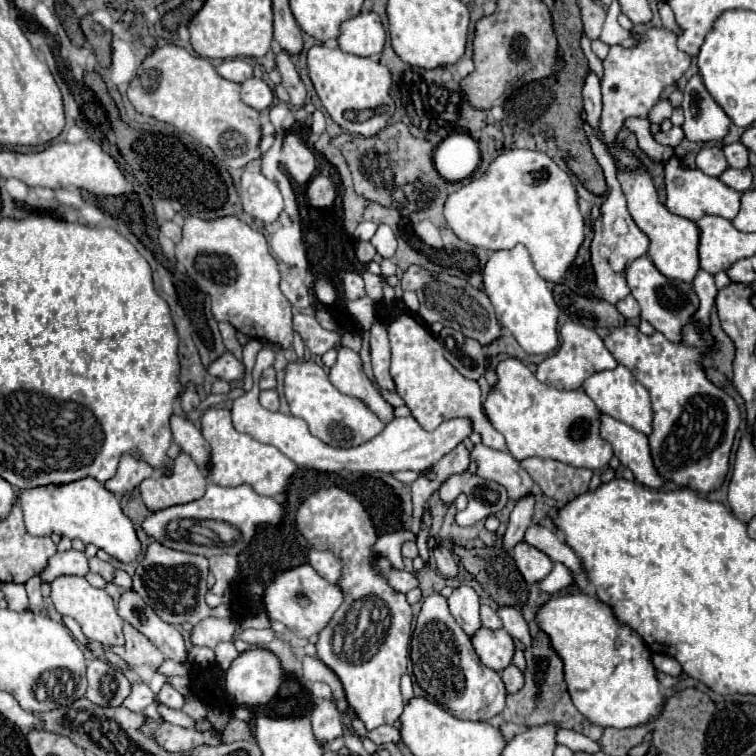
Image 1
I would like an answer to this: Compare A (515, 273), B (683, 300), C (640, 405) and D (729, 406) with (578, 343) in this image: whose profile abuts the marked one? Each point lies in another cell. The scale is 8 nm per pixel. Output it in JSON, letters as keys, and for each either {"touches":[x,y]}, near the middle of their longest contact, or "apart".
{"A":{"touches":[558,344]},"B":"apart","C":{"touches":[598,372]},"D":{"touches":[609,351]}}

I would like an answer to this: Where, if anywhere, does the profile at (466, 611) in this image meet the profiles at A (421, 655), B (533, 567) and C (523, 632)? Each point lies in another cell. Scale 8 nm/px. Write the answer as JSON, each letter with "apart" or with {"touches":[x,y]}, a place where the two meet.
{"A":{"touches":[455,620]},"B":"apart","C":"apart"}

